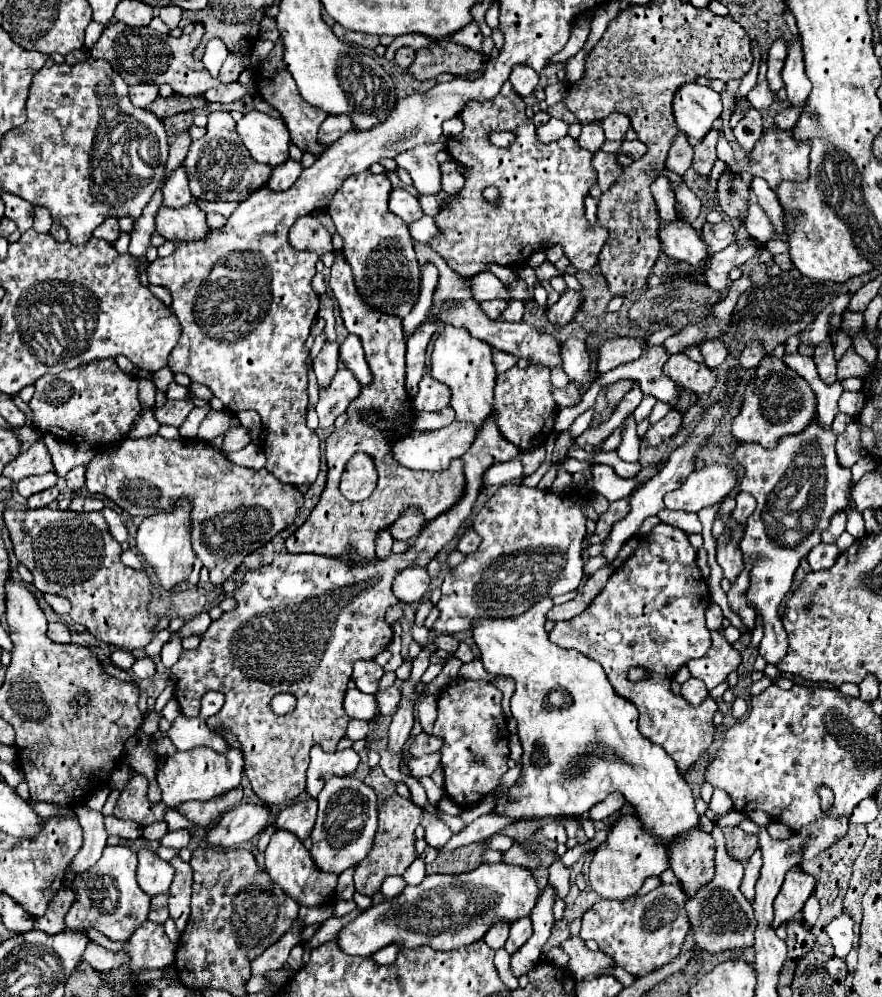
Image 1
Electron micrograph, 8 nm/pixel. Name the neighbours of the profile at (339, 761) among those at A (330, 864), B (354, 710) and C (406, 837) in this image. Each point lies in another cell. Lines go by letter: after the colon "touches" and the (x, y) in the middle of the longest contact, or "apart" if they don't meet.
A: touches (330, 779)
B: apart
C: apart

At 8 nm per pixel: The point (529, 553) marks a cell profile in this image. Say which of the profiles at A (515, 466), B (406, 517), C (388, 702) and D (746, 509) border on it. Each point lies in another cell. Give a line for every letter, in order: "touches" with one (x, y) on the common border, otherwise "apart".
A: touches (506, 483)
B: apart
C: touches (399, 702)
D: apart

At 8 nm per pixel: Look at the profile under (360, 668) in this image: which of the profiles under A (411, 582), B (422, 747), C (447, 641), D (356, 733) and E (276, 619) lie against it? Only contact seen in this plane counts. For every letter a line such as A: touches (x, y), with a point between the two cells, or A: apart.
A: apart
B: apart
C: apart
D: apart
E: touches (356, 661)

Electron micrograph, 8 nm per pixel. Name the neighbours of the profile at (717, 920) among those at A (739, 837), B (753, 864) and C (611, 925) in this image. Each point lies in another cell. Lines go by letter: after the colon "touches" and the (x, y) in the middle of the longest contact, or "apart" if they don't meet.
A: touches (727, 850)
B: touches (740, 885)
C: touches (686, 916)

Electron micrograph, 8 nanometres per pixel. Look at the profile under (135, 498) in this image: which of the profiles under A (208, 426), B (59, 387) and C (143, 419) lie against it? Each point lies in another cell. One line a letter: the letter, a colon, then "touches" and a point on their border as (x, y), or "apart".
A: touches (203, 440)
B: touches (112, 443)
C: touches (142, 437)

